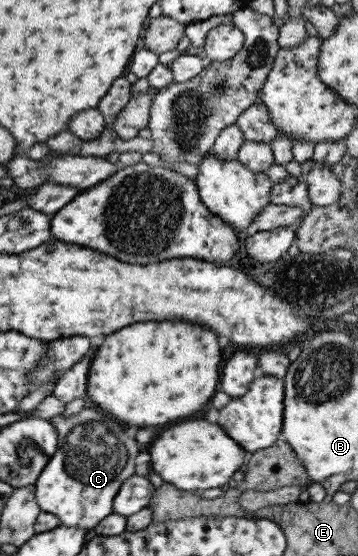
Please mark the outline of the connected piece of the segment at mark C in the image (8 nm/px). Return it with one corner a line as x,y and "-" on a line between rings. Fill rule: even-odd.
96,406
86,407
81,412
69,416
65,416
63,413
56,414
49,420
57,431
57,452
50,458
36,480
36,491
34,491
36,501
41,511
57,515
61,526
92,532
98,523
115,512
113,501
116,494
122,483
135,474
135,459
140,451
138,443
134,437
128,437
126,431
112,433
112,421
116,421
116,419
112,419
110,415
106,415

